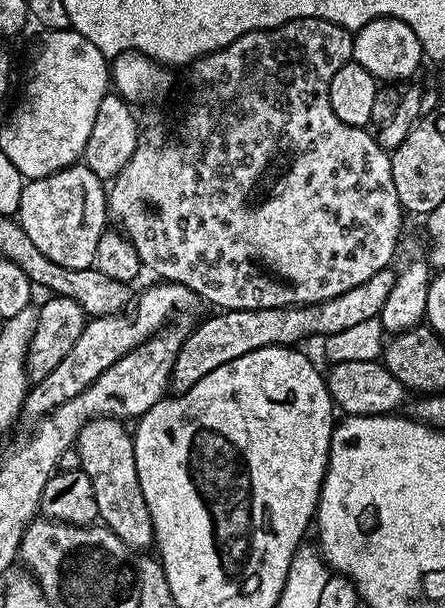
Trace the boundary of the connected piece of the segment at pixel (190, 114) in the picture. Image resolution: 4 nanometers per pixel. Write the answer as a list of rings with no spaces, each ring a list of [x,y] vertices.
[[[295,19],[289,23],[283,23],[282,26],[275,27],[274,29],[246,33],[242,37],[238,37],[238,41],[234,41],[217,51],[211,51],[208,55],[201,55],[200,58],[191,63],[187,68],[188,104],[184,107],[184,116],[173,125],[172,131],[163,131],[160,127],[152,127],[148,131],[147,128],[140,136],[140,144],[134,149],[134,157],[130,157],[126,169],[122,169],[122,173],[111,180],[110,186],[106,191],[109,220],[115,224],[120,234],[128,238],[130,245],[134,245],[134,249],[138,249],[140,262],[147,270],[149,267],[154,274],[160,275],[156,277],[159,277],[161,280],[177,283],[178,285],[186,285],[186,289],[194,292],[203,302],[205,299],[206,302],[213,303],[216,306],[213,308],[225,311],[257,311],[258,309],[274,309],[275,307],[304,307],[308,303],[324,303],[327,299],[333,299],[342,293],[346,293],[346,289],[354,289],[354,285],[362,285],[362,281],[370,281],[370,277],[374,277],[376,270],[389,266],[395,260],[396,246],[400,244],[402,238],[400,222],[406,218],[406,215],[398,201],[398,193],[394,189],[392,156],[381,147],[377,136],[371,130],[355,127],[354,125],[346,125],[346,121],[338,121],[334,109],[330,109],[330,81],[334,77],[334,73],[338,73],[338,69],[342,69],[342,65],[346,65],[352,59],[352,37],[353,32],[347,31],[342,25],[334,25],[334,21],[326,21],[325,19]]]

